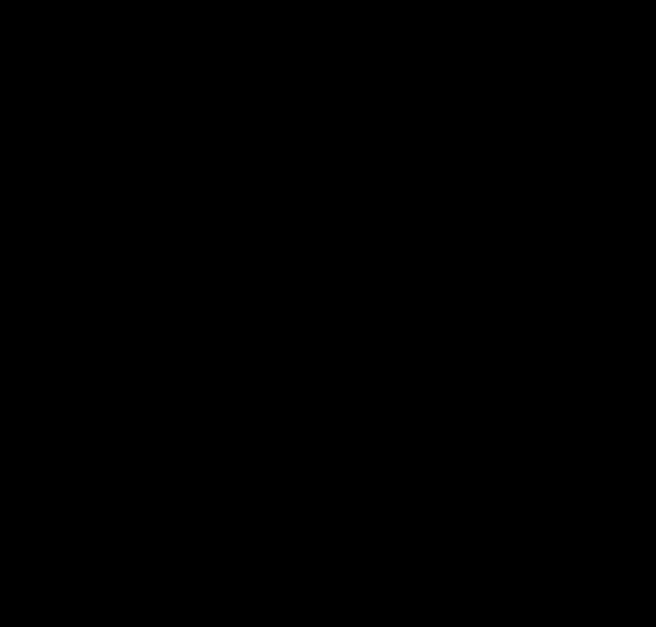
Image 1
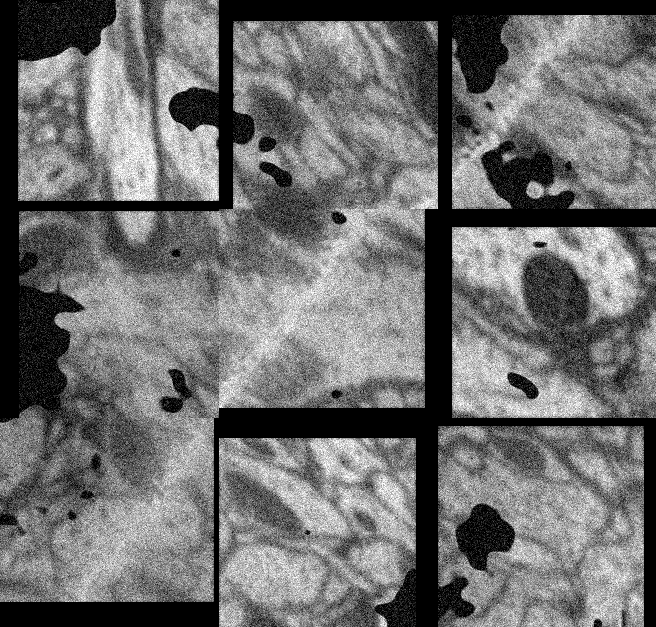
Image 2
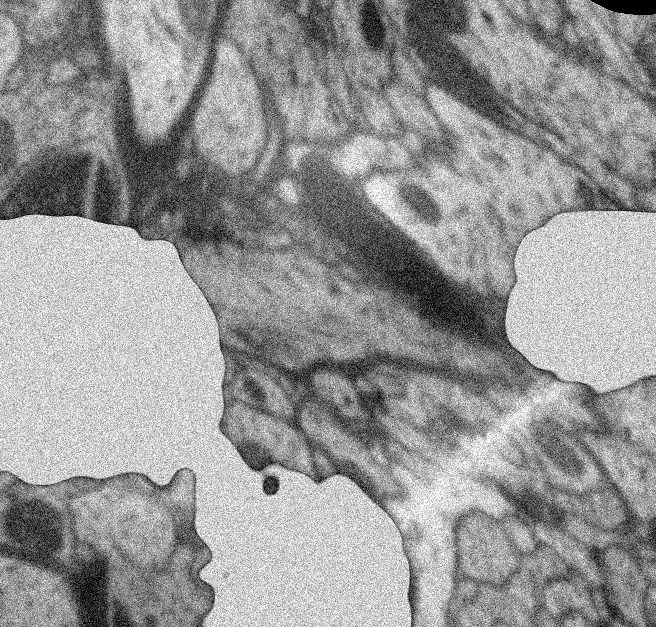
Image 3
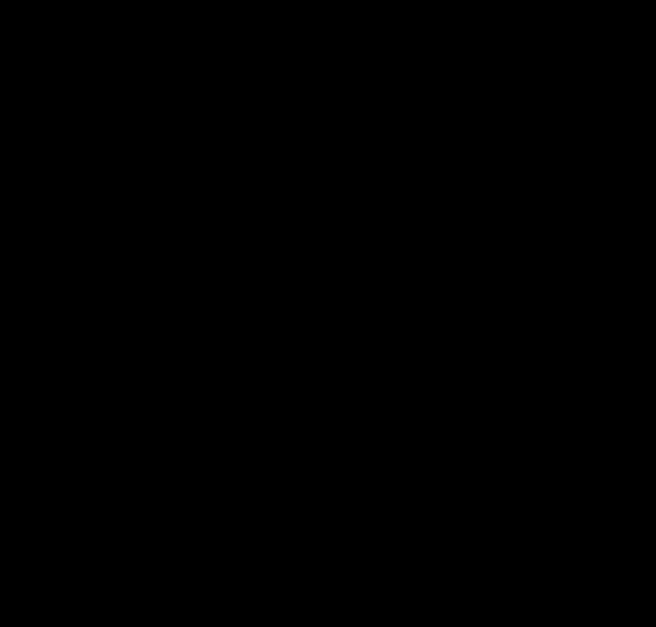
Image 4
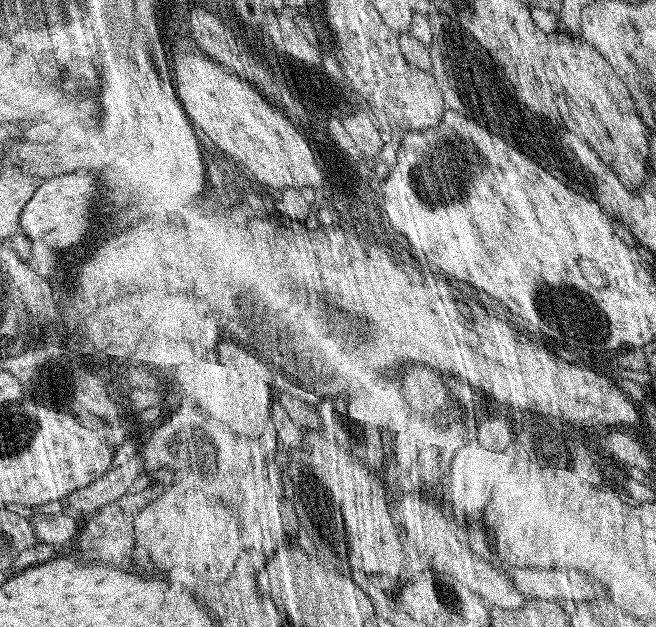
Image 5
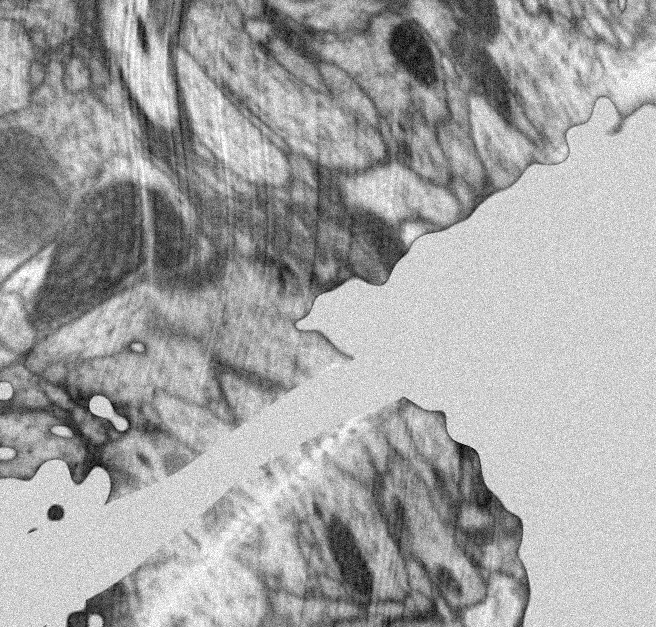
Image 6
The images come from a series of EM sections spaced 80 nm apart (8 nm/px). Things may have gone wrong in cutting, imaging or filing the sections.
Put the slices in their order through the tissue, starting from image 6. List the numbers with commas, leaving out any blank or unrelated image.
6, 3, 2, 5

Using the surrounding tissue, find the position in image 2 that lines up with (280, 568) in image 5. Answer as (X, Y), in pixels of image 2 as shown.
(230, 555)

